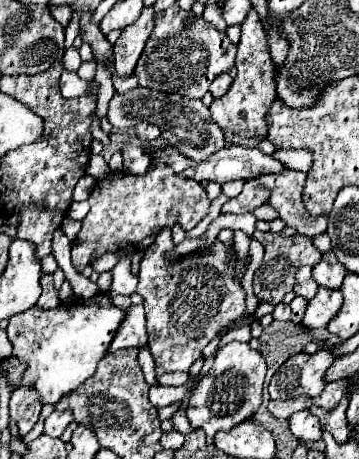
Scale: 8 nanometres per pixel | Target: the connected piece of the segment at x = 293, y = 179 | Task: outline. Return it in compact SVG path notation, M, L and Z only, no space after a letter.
M286 168L282 172L260 174L256 178L250 178L248 182L254 182L270 194L268 204L278 212L280 220L284 220L286 226L296 228L298 234L314 240L316 236L326 232L328 216L310 220L310 216L306 216L306 210L302 208L302 184L306 182L304 172Z

